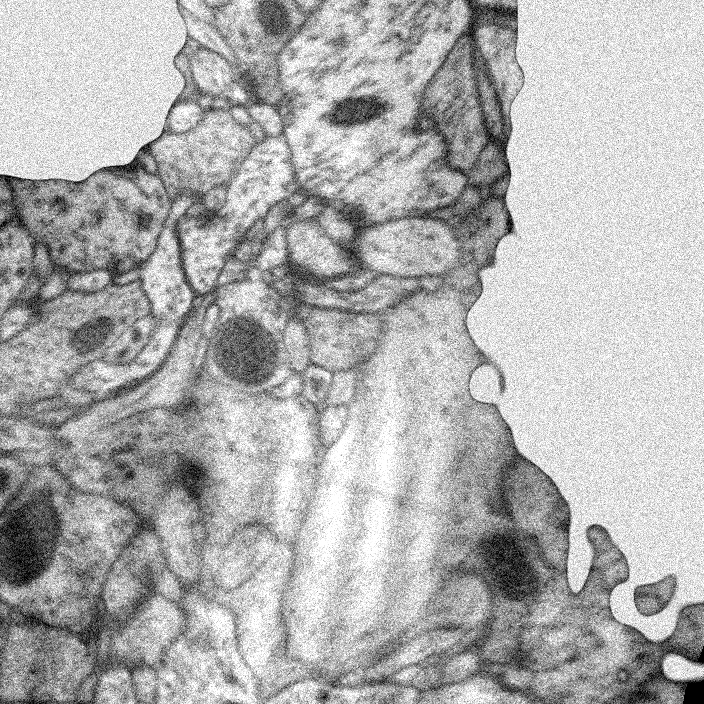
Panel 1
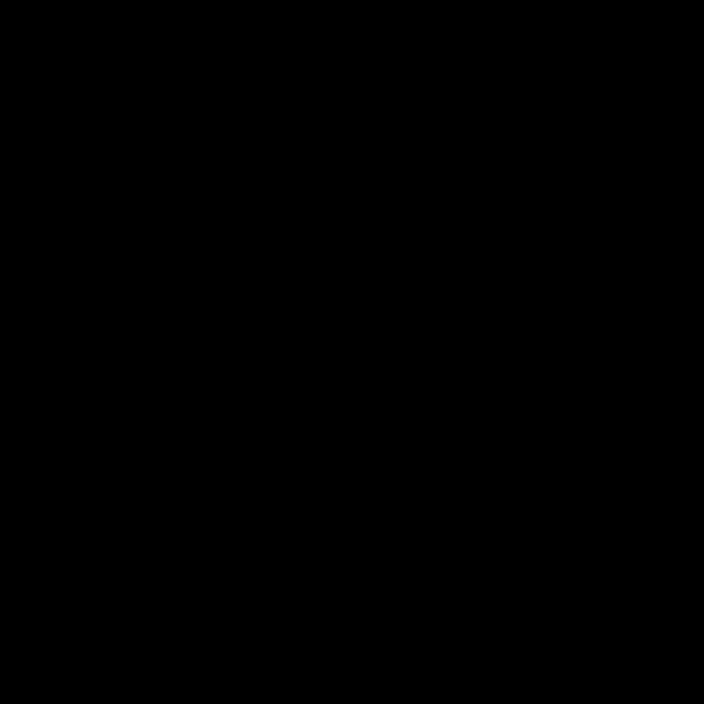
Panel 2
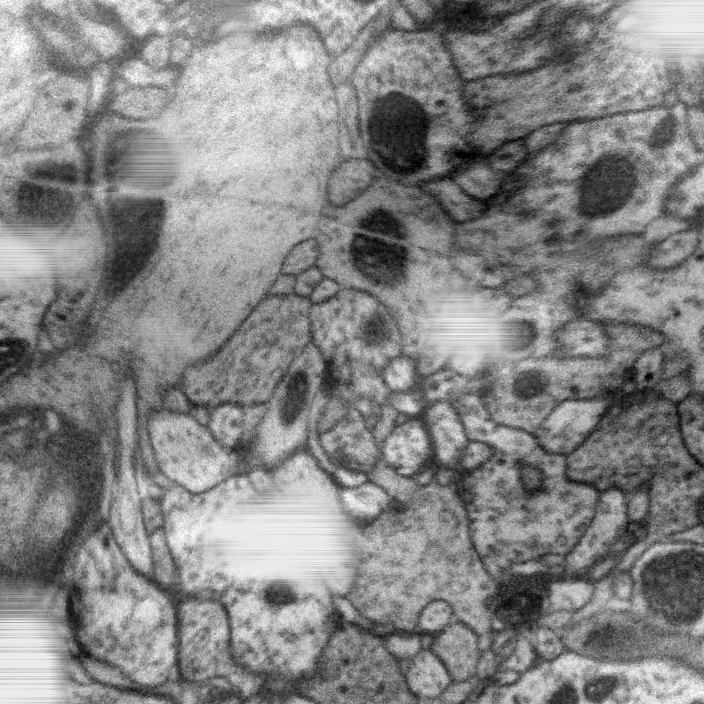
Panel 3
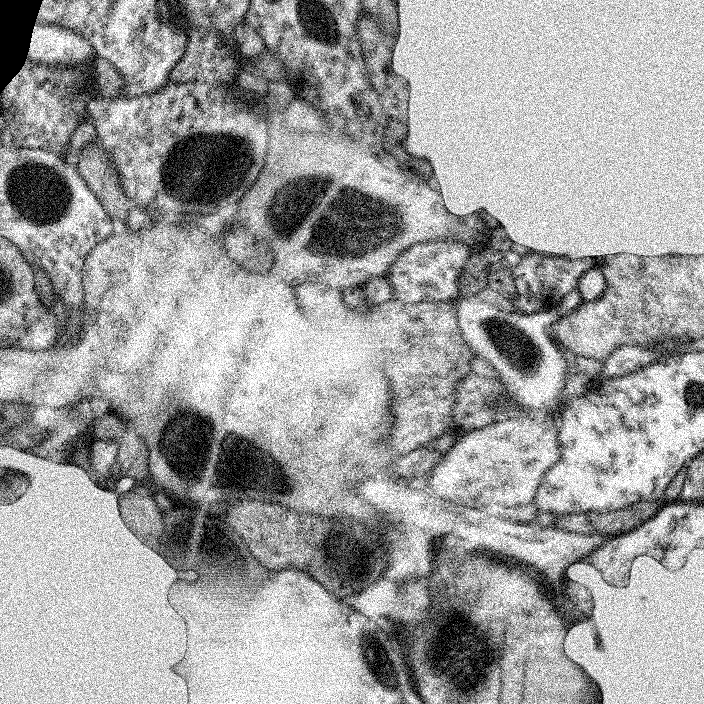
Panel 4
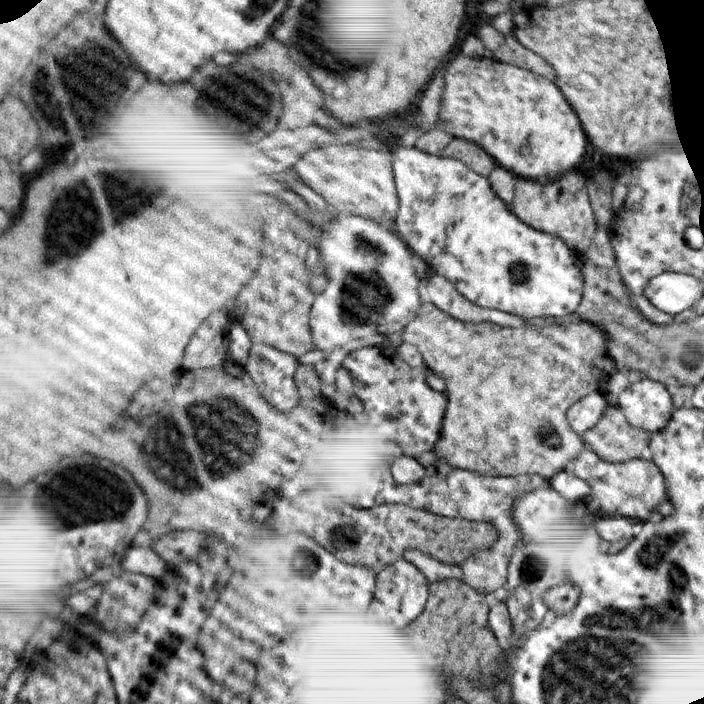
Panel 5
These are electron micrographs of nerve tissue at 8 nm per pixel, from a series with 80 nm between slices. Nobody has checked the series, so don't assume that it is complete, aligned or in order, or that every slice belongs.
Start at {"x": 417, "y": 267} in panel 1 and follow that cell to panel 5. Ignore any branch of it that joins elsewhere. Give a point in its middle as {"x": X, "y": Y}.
{"x": 356, "y": 182}

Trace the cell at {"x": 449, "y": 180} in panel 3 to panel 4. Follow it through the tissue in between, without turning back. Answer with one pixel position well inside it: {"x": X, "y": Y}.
{"x": 301, "y": 116}

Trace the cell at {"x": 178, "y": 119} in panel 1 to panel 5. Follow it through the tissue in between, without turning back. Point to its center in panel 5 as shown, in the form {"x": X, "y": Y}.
{"x": 584, "y": 414}

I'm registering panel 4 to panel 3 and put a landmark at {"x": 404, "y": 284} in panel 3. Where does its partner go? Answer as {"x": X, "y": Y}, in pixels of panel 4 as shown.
{"x": 390, "y": 208}

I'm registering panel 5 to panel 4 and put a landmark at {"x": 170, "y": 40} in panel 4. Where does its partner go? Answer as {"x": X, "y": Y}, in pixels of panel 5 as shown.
{"x": 27, "y": 630}

